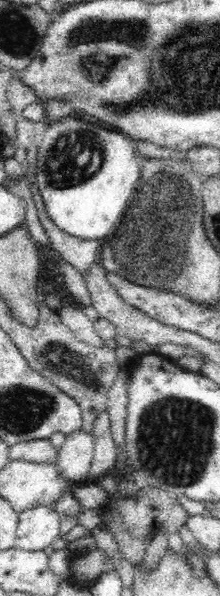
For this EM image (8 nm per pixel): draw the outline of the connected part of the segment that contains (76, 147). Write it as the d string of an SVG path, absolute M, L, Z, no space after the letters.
M74 116L48 128L36 158L36 186L42 192L50 220L70 236L84 240L100 240L110 232L116 232L122 224L126 210L130 208L134 194L138 192L138 180L142 176L144 156L136 148L136 140L124 138L122 134L94 126L88 120L74 120Z

